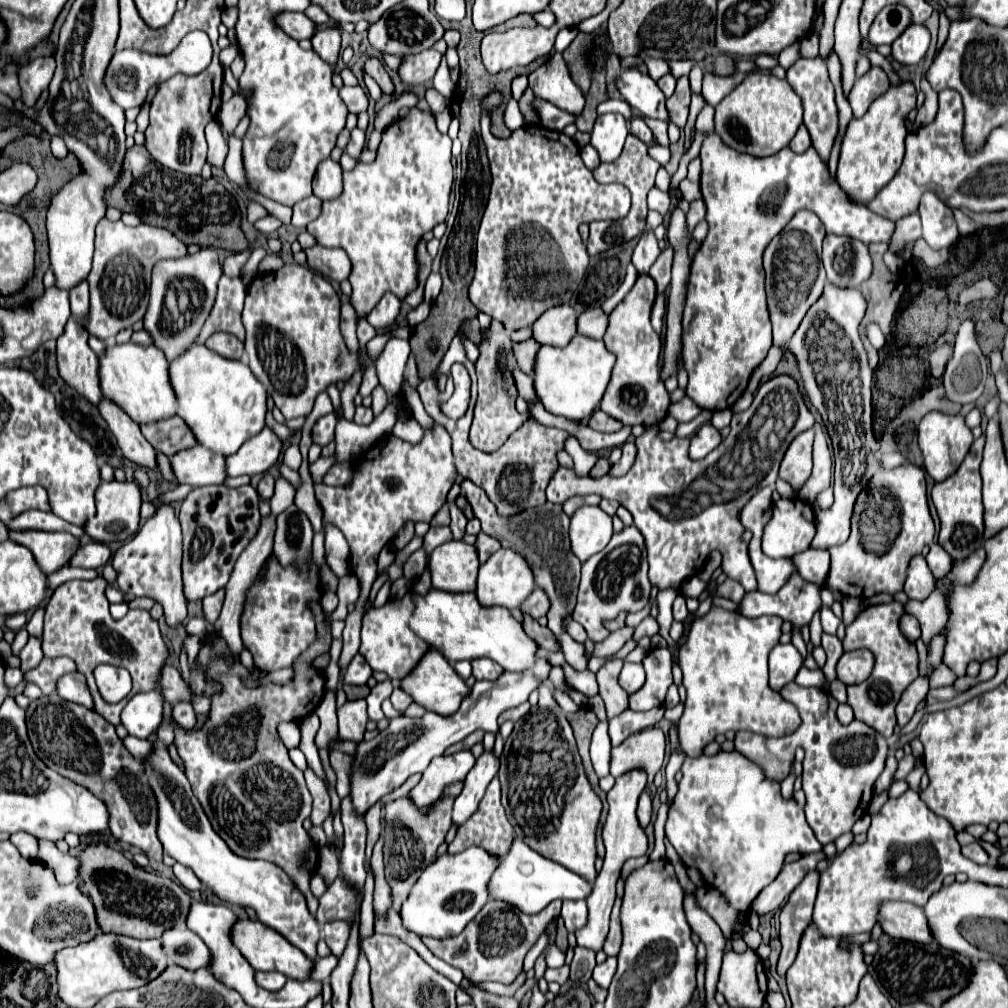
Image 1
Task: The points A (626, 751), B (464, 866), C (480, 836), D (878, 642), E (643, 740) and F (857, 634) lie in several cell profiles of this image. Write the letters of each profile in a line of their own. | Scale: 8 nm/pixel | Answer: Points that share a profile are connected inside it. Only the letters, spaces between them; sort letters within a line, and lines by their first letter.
A E
B
C
D F

